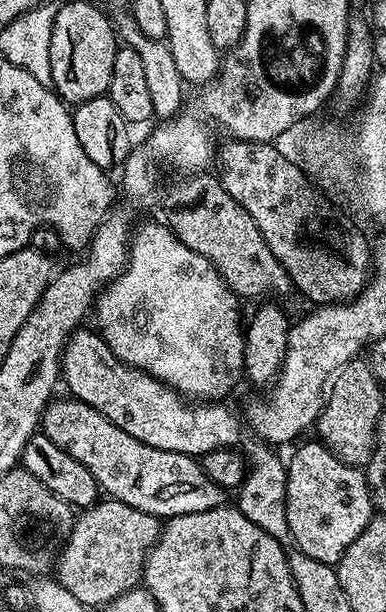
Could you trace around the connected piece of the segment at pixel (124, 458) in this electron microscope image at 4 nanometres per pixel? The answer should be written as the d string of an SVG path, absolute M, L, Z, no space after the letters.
M66 397L67 399L52 398L43 410L41 431L61 449L69 453L69 457L77 457L89 473L99 483L100 492L106 493L110 498L121 501L133 509L137 509L146 515L155 515L159 520L166 521L184 515L185 513L205 513L205 509L224 506L225 491L215 484L206 475L200 460L193 455L185 453L169 453L165 449L153 449L153 445L145 445L145 441L137 441L137 437L129 437L125 429L117 429L113 421L109 421L97 409L85 405L79 399Z

